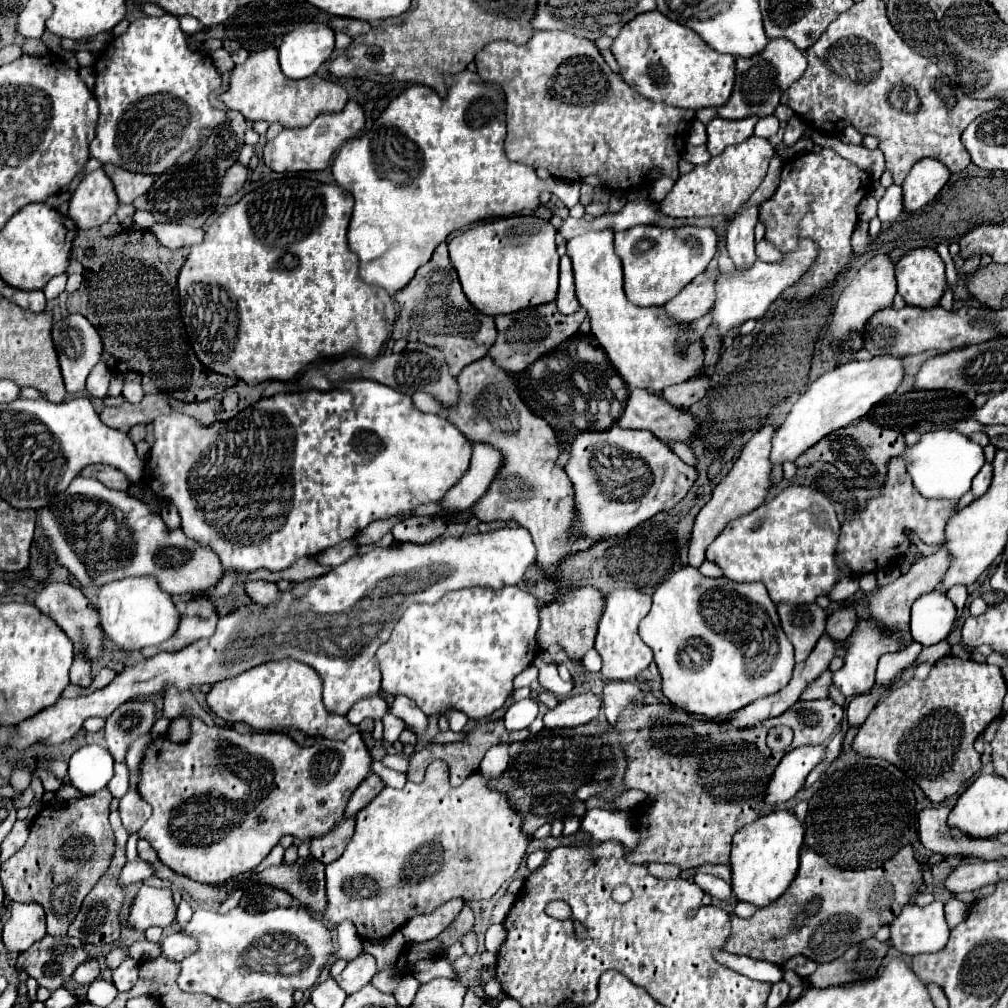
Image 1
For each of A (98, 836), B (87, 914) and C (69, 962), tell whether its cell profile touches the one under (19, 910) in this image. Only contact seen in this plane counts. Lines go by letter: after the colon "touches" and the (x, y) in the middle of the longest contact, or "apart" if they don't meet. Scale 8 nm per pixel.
A: touches (40, 905)
B: apart
C: touches (32, 944)

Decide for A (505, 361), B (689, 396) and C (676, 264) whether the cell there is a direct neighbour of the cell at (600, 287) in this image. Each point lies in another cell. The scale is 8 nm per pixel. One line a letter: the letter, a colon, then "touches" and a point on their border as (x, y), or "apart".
A: touches (584, 309)
B: touches (679, 383)
C: touches (623, 280)

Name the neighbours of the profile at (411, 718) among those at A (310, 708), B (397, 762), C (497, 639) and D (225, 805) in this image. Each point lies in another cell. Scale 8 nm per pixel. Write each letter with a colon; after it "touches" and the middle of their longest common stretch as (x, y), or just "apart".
A: apart
B: apart
C: touches (414, 701)
D: apart

